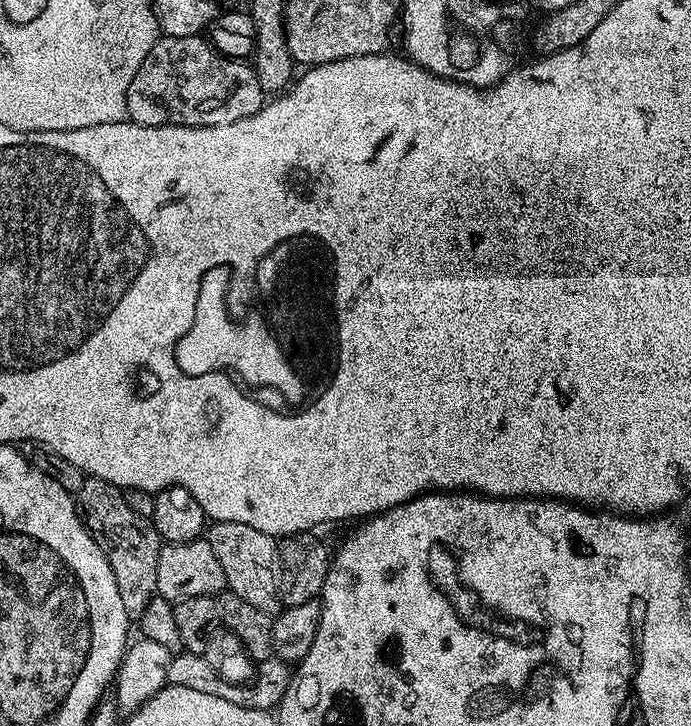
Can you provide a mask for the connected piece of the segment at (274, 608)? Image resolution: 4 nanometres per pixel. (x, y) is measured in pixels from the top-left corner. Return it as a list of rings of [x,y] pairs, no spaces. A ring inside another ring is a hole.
[[[221,520],[207,529],[206,539],[222,566],[222,574],[226,574],[227,591],[233,592],[238,598],[246,598],[250,606],[258,606],[258,610],[263,612],[276,614],[281,611],[276,583],[278,544],[273,537],[262,534],[262,530],[254,530],[254,526],[242,526],[242,522]]]

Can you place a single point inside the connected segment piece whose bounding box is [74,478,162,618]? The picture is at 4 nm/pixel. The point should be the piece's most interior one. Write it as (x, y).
(130, 541)

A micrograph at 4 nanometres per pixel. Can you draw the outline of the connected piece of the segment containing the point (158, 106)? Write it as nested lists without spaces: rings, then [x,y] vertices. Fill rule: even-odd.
[[[203,35],[190,38],[164,36],[146,62],[138,66],[134,82],[126,94],[128,120],[142,126],[185,124],[205,128],[238,122],[258,114],[266,103],[266,93],[256,77],[256,69],[244,60],[232,60],[212,47]]]

